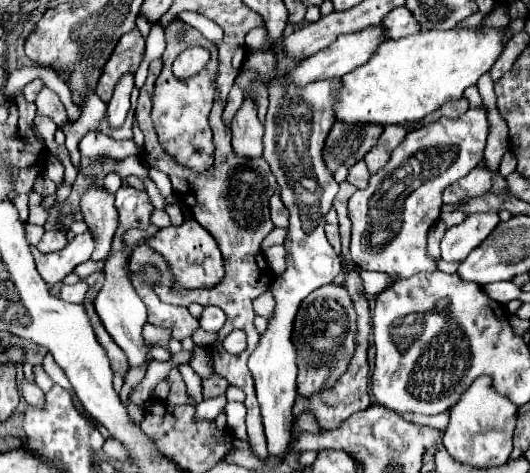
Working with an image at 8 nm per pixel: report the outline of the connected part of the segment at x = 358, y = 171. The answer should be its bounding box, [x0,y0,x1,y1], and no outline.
[348,161,370,189]

